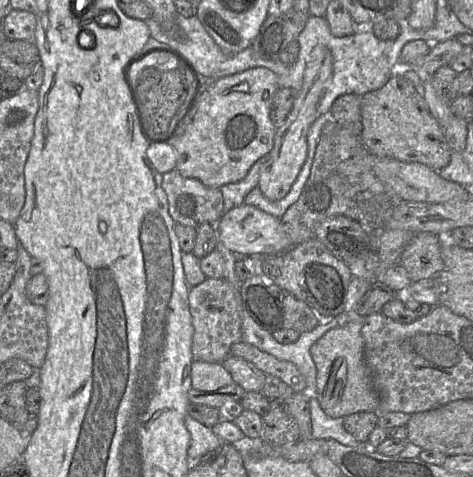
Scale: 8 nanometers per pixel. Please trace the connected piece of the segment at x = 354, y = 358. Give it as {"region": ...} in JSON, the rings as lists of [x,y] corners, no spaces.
{"region":[[[349,322],[327,331],[310,348],[317,372],[313,396],[331,418],[344,418],[358,412],[376,412],[379,407],[379,397],[364,357],[361,330],[362,322]]]}

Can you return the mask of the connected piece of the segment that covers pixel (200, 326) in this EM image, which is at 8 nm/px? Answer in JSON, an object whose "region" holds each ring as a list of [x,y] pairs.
{"region":[[[206,278],[202,283],[197,286],[190,288],[189,290],[189,310],[192,318],[192,324],[194,328],[194,333],[192,337],[192,356],[193,361],[202,361],[210,363],[221,363],[230,355],[230,348],[233,344],[242,342],[242,320],[241,320],[241,310],[243,310],[241,298],[239,295],[239,289],[236,289],[231,283],[223,278]]]}

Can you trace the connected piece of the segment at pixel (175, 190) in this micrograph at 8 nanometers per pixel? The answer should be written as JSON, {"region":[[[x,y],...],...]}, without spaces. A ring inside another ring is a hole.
{"region":[[[177,170],[162,175],[162,188],[175,224],[196,229],[201,224],[216,224],[223,215],[220,188],[207,187],[197,179],[183,177]]]}

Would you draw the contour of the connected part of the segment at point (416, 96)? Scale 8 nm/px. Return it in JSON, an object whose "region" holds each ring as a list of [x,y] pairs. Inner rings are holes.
{"region":[[[394,74],[382,88],[361,96],[361,121],[363,129],[359,138],[376,156],[401,162],[420,163],[437,173],[451,161],[452,151],[445,139],[444,130],[431,114],[424,97],[416,91],[409,80],[400,74]]]}

